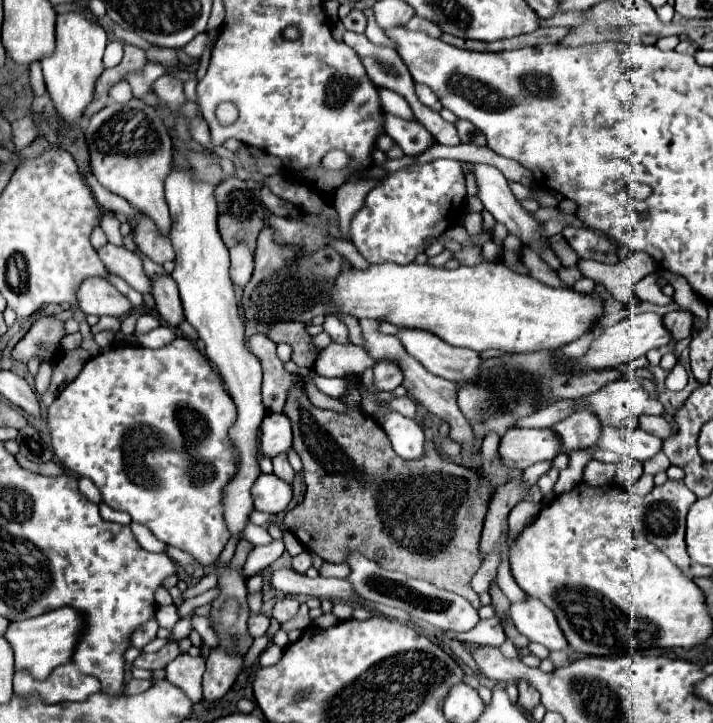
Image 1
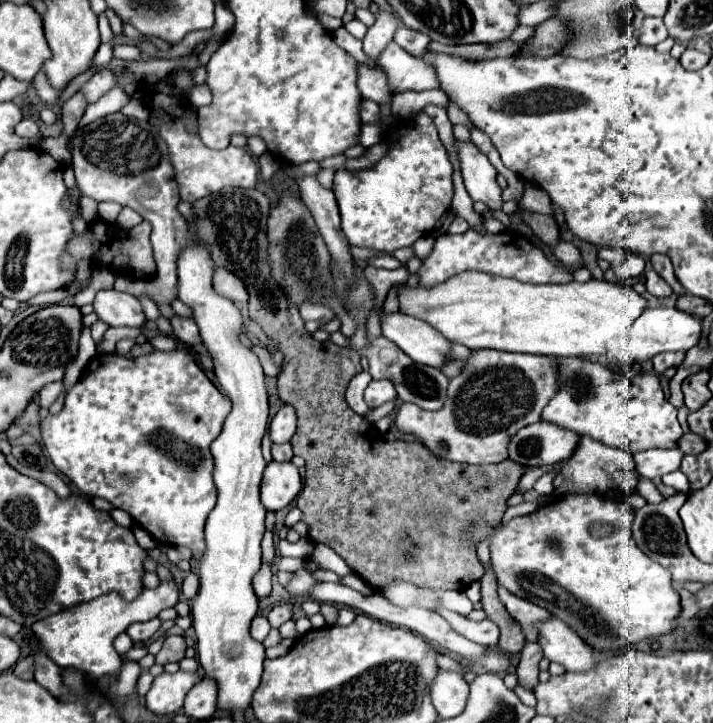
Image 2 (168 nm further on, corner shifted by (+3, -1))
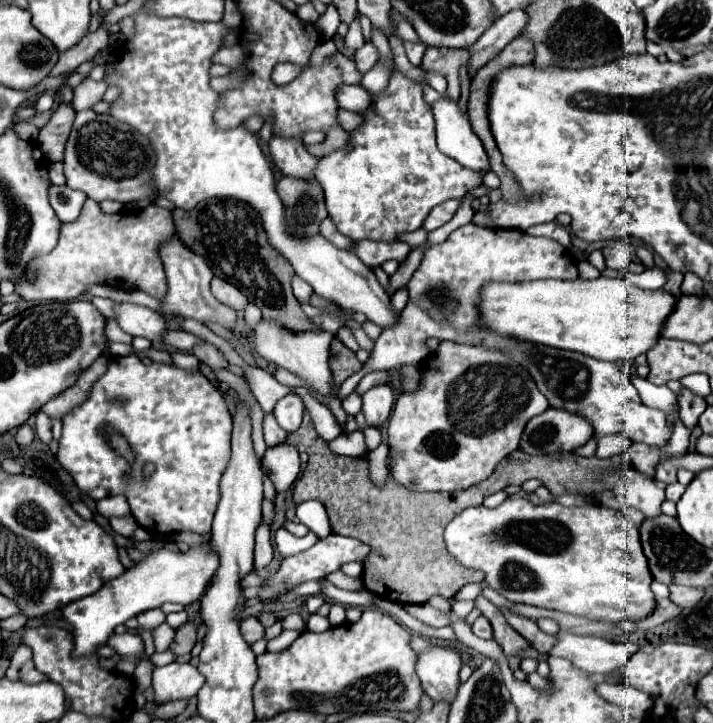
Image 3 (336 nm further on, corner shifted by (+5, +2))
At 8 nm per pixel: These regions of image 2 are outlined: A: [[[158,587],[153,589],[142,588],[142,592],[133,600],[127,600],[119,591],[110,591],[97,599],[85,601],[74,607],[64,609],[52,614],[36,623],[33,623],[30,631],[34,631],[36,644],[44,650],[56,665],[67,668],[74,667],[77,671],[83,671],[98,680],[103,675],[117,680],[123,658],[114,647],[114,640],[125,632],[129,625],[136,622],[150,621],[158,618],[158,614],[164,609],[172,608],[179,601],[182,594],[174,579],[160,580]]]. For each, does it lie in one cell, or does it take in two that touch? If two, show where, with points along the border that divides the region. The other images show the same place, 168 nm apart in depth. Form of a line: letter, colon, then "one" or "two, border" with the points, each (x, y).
A: one

